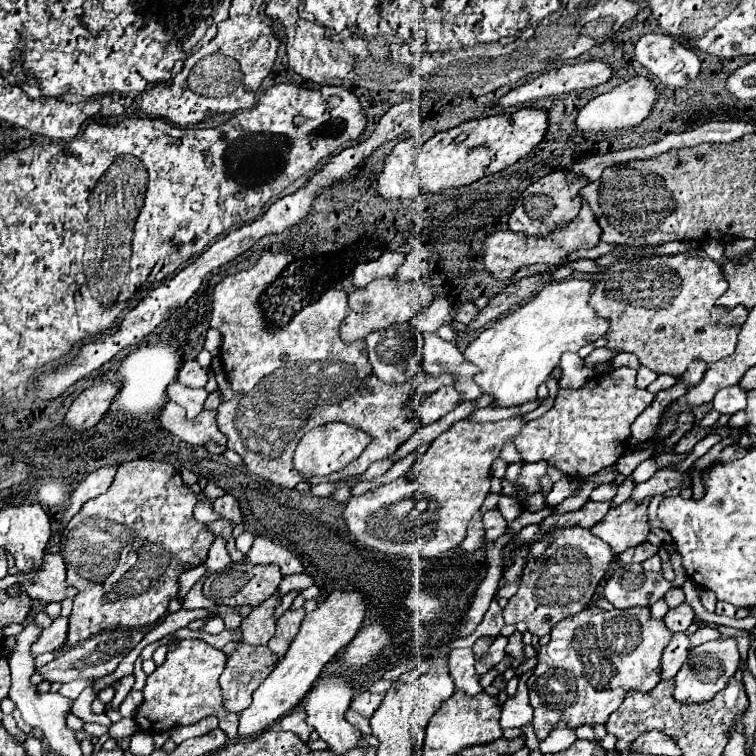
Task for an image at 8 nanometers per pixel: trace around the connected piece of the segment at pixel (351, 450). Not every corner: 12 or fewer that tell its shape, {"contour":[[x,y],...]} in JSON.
{"contour":[[340,423],[308,431],[294,453],[306,477],[346,467],[372,435]]}

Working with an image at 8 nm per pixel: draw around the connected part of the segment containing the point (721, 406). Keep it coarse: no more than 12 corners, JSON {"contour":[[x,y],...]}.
{"contour":[[738,385],[716,393],[712,405],[722,415],[746,407],[746,389]]}

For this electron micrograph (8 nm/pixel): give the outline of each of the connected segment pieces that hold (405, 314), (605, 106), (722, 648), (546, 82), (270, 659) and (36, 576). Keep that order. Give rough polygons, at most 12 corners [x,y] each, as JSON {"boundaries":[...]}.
{"boundaries":[[[382,277],[348,295],[350,343],[410,321],[434,299],[428,283]],[[632,77],[594,97],[576,119],[598,133],[642,123],[656,83]],[[730,637],[690,649],[674,677],[684,705],[710,701],[740,665]],[[600,59],[562,65],[512,89],[498,105],[580,91],[610,81]],[[240,643],[219,678],[223,705],[240,713],[272,673],[266,645]],[[46,553],[38,571],[18,583],[40,601],[76,595],[60,553]]]}

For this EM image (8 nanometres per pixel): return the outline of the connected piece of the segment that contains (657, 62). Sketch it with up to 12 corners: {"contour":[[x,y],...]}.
{"contour":[[642,35],[636,59],[668,89],[700,73],[696,51]]}

